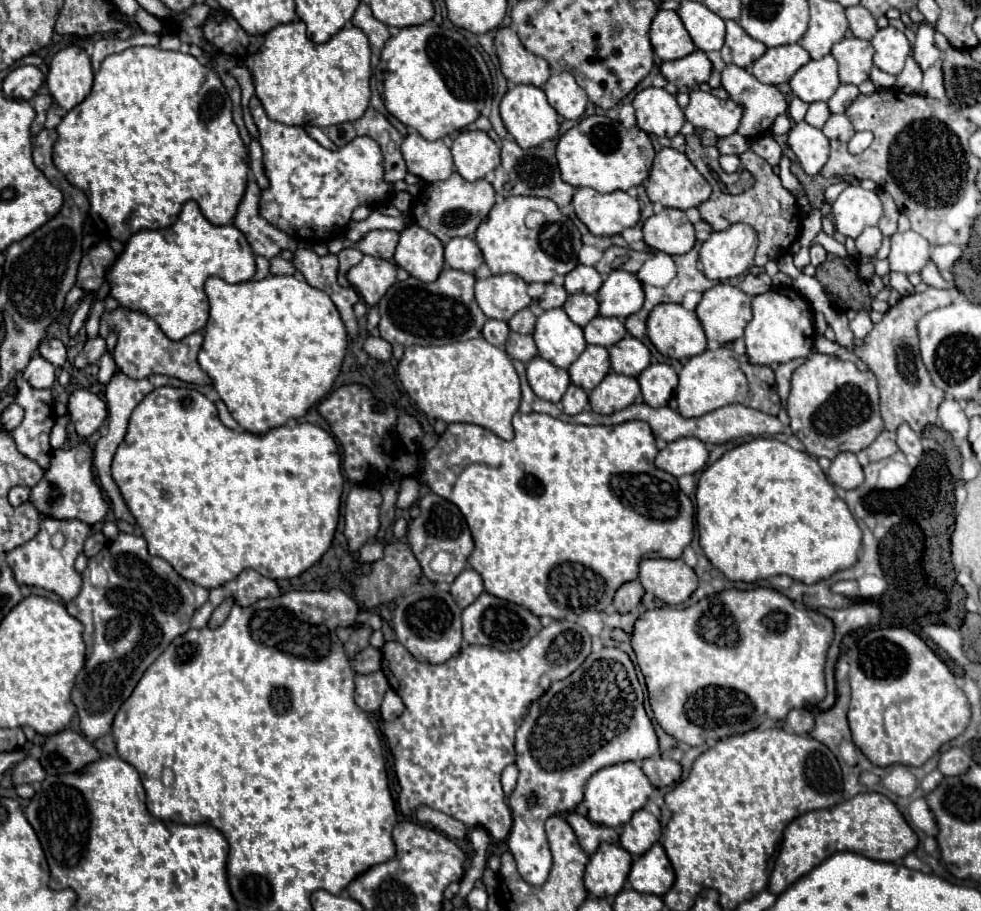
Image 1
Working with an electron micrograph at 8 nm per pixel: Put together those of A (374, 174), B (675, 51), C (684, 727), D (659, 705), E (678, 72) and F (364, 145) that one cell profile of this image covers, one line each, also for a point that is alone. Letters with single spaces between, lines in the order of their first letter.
A F
B
C D
E

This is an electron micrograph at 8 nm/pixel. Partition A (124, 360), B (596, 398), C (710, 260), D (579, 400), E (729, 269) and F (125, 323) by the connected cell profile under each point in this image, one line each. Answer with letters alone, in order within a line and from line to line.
A F
B
C E
D

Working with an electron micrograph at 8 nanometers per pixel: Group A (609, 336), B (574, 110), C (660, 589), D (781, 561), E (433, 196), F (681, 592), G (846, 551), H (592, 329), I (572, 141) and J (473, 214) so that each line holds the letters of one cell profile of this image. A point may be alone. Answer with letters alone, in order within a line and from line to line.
A H
B
C F
D G
E J
I

